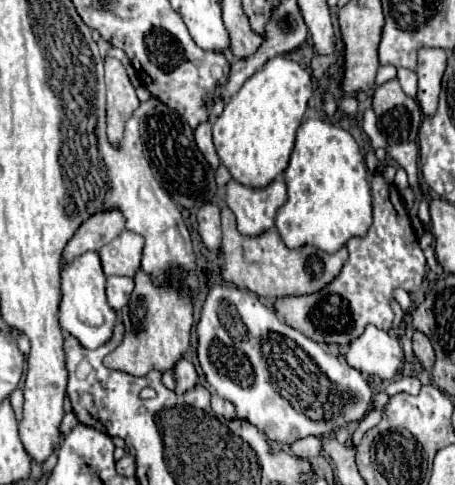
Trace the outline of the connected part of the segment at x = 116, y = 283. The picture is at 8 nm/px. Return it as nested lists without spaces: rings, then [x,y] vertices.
[[[127,276],[107,278],[107,302],[113,310],[121,310],[133,292],[133,280]]]

